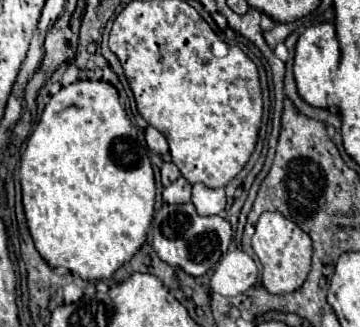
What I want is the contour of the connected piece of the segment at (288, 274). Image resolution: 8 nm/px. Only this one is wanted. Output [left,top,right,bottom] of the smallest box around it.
[253,211,311,293]

